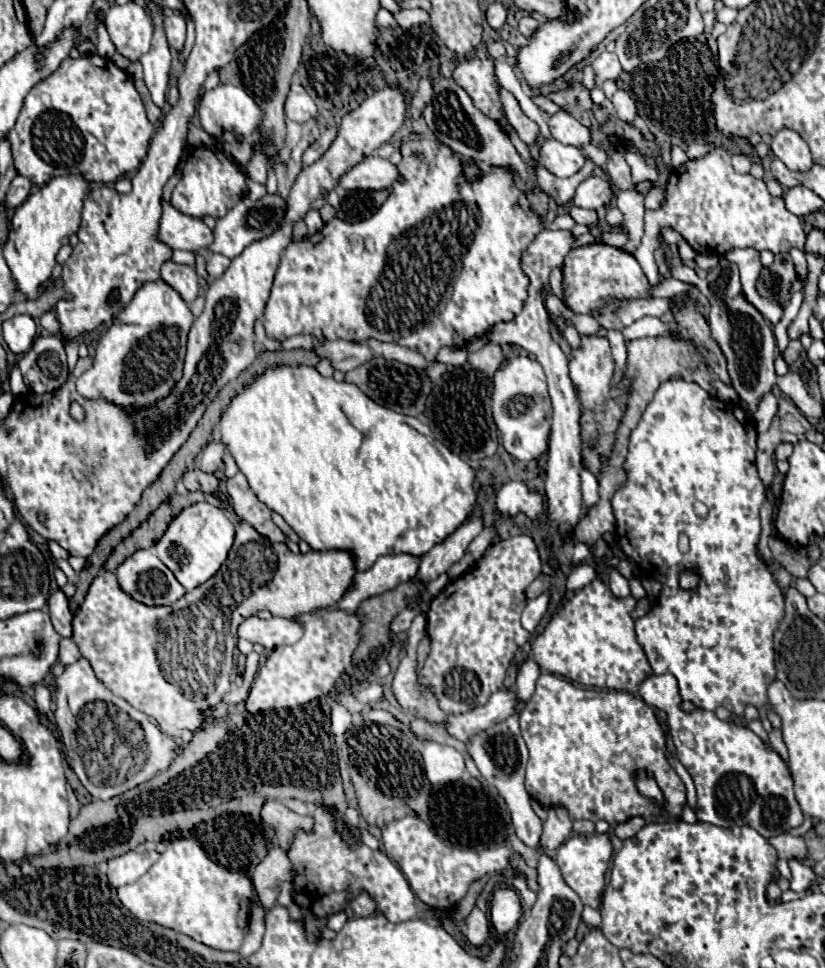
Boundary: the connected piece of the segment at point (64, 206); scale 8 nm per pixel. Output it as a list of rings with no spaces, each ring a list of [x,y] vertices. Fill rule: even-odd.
[[[82,174],[56,176],[42,188],[34,190],[24,204],[20,204],[10,222],[10,236],[4,246],[4,260],[12,270],[16,290],[28,298],[38,298],[40,284],[52,274],[56,266],[56,252],[68,244],[68,238],[78,232],[84,198],[88,196],[88,180]]]

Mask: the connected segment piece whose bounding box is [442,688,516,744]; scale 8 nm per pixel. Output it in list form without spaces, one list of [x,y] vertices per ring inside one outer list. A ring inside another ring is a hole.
[[[500,688],[484,706],[476,706],[476,710],[468,710],[464,714],[448,714],[442,722],[442,728],[456,740],[468,744],[472,736],[482,730],[492,728],[494,724],[506,720],[514,712],[516,694],[514,690]]]

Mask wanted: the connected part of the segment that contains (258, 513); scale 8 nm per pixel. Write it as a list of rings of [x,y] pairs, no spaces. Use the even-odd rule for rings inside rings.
[[[242,472],[228,480],[226,490],[230,496],[230,504],[240,520],[248,522],[258,534],[272,542],[286,542],[282,530],[272,522],[272,510],[254,496]]]

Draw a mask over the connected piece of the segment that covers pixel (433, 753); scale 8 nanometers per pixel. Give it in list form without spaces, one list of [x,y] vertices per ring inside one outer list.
[[[436,742],[428,744],[422,750],[422,758],[424,758],[426,776],[432,784],[456,782],[466,772],[462,754],[450,746],[444,746],[444,744],[436,744]]]

